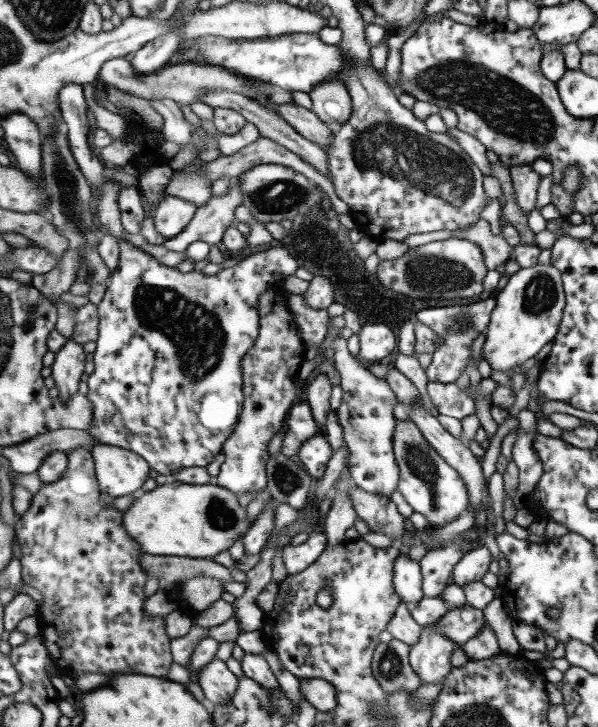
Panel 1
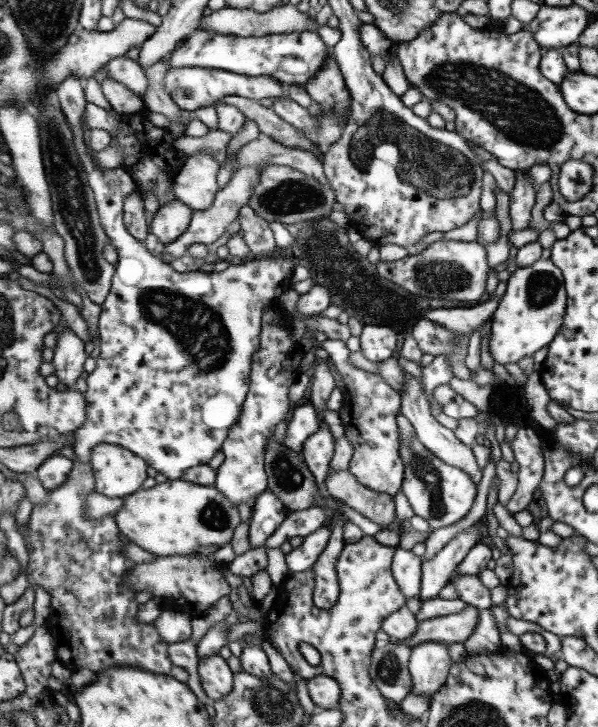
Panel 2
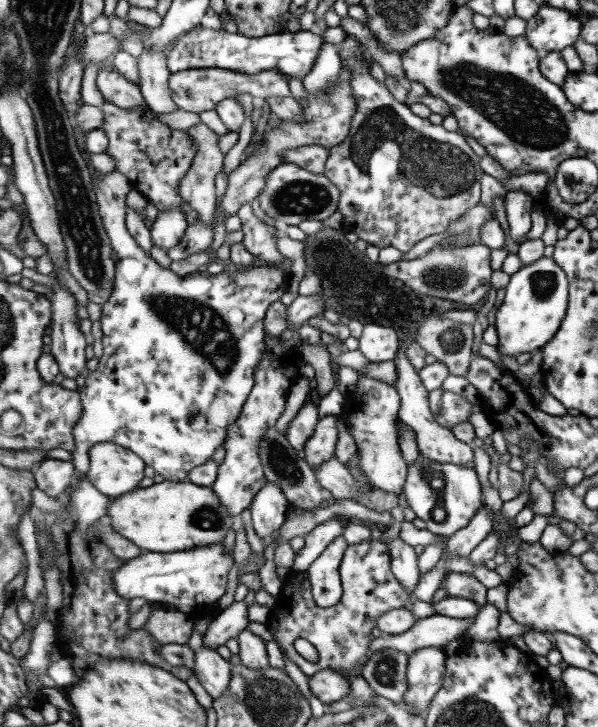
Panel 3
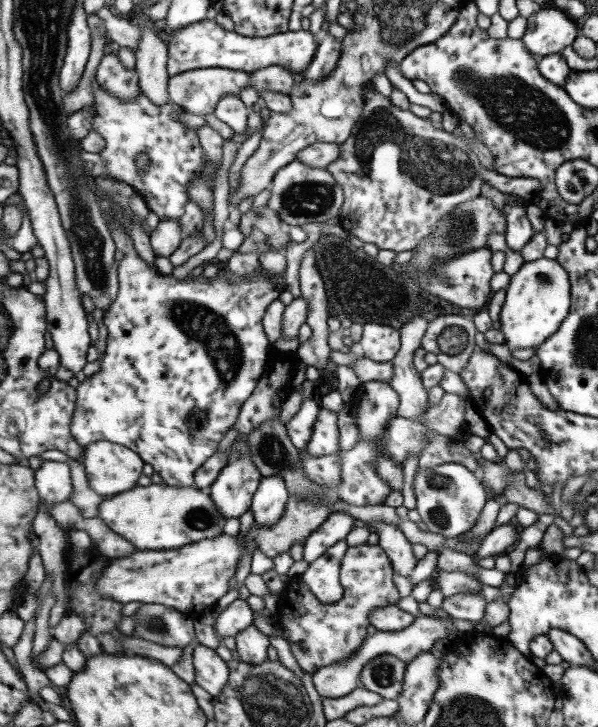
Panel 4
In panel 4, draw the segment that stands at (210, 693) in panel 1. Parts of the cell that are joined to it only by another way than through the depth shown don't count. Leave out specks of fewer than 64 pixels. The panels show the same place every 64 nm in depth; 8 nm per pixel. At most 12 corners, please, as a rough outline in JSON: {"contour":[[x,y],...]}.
{"contour":[[213,648],[193,652],[195,682],[215,698],[231,684],[231,664]]}

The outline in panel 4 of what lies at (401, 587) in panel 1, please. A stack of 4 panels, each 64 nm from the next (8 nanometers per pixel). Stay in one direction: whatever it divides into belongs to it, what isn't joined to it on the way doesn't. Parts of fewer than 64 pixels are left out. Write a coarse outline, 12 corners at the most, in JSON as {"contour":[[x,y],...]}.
{"contour":[[367,524],[397,576],[409,580],[417,560],[399,526]]}

